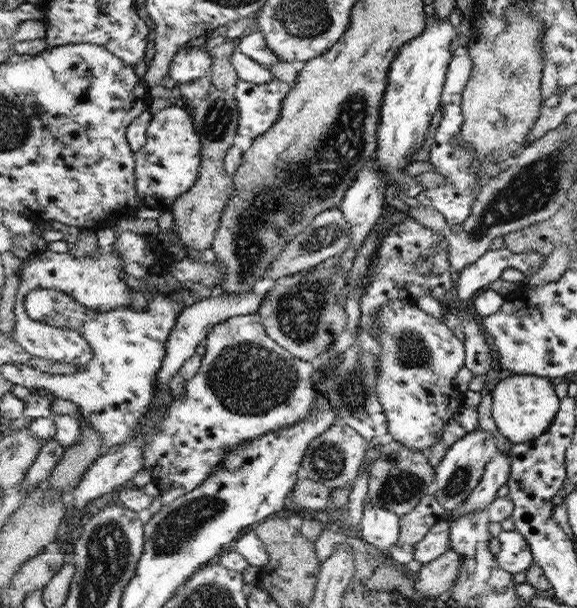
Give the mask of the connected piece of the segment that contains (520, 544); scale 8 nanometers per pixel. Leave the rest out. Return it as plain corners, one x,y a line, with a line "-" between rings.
516,530
501,531
497,536
500,551
495,554
500,568
512,574
527,572
533,563
533,554
526,539

